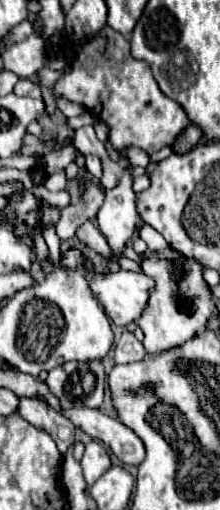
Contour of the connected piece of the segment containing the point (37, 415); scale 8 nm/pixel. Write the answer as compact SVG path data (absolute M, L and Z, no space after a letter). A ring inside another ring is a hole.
M19 398L17 414L25 418L29 424L33 424L39 430L45 430L57 444L59 452L65 454L65 450L75 442L75 426L69 418L65 418L61 412L53 410L45 400L33 398Z

